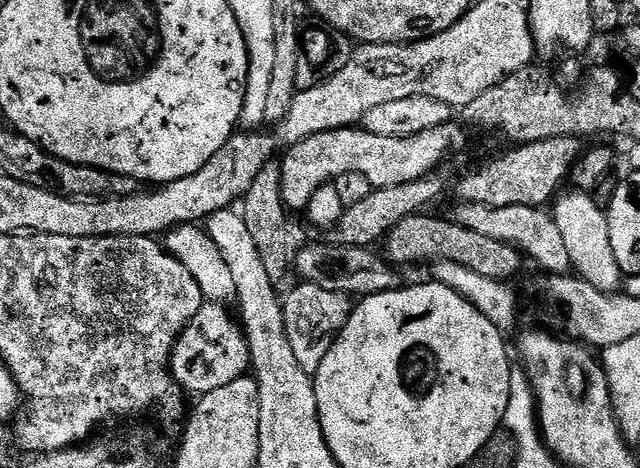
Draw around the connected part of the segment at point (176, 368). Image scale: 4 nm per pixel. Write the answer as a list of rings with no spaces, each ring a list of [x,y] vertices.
[[[202,303],[173,345],[168,369],[174,381],[186,393],[194,392],[194,397],[211,394],[211,390],[219,390],[219,386],[227,386],[227,382],[235,382],[250,371],[249,344],[240,323],[229,317],[229,311],[224,304]]]

